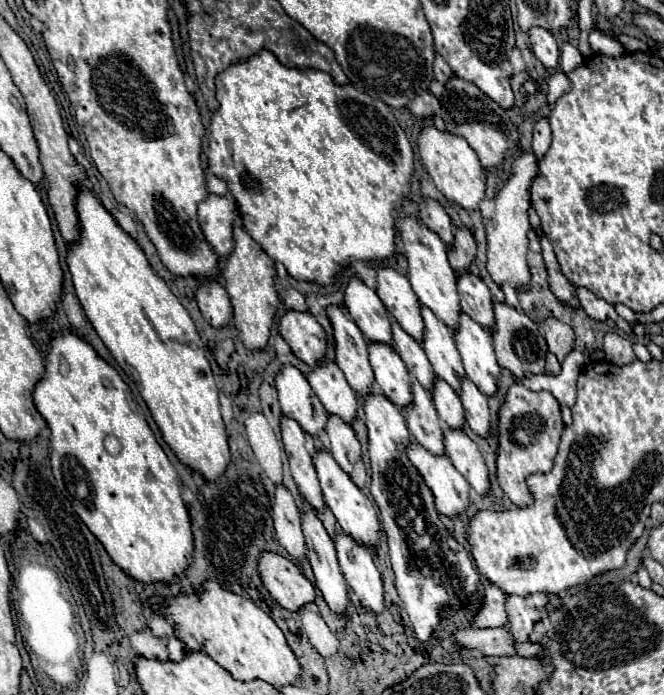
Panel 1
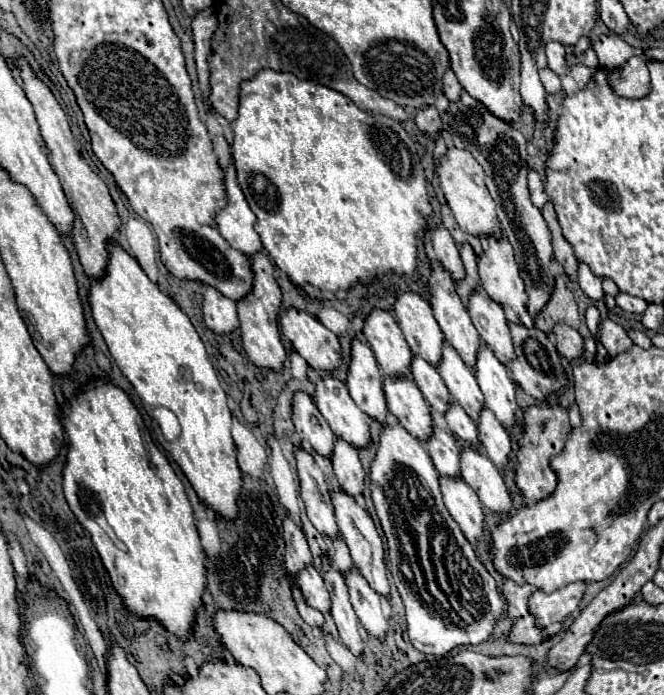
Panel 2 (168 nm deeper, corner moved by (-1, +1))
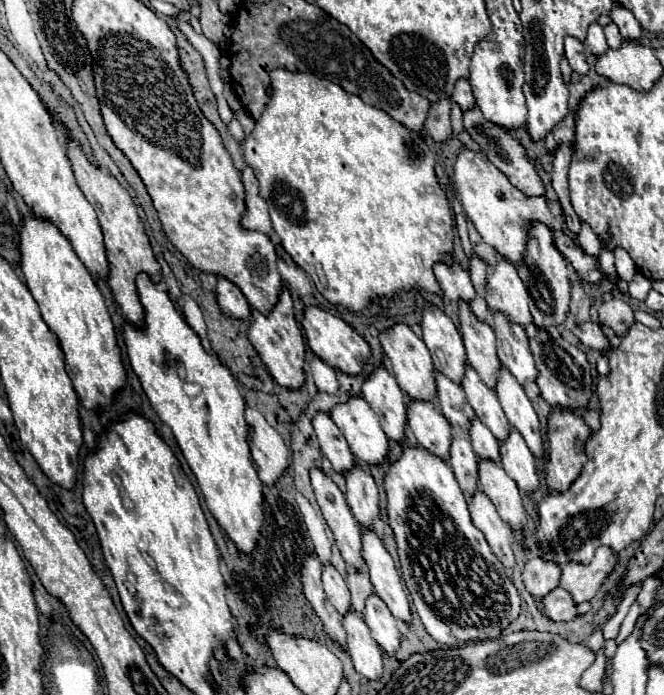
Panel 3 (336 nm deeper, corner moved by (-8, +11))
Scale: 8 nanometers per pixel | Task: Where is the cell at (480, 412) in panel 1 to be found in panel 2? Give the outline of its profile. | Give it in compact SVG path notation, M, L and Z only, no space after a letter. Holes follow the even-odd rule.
M483 407L479 413L477 431L479 431L479 439L483 443L487 457L499 469L503 469L507 465L507 457L511 453L511 441L509 441L505 427L497 421L497 417L493 415L493 411L489 407Z

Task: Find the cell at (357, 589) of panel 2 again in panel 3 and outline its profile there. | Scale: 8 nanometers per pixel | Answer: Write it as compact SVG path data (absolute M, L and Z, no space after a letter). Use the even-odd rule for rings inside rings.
M368 597L364 609L364 621L372 633L372 639L386 655L394 655L400 647L400 631L390 609L380 597Z

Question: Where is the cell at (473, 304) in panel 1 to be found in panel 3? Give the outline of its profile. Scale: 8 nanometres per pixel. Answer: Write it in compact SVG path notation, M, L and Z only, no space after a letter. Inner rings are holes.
M492 313L492 325L496 331L498 357L502 365L516 377L520 385L526 381L536 381L538 369L528 347L528 337L520 325L510 323L502 313Z

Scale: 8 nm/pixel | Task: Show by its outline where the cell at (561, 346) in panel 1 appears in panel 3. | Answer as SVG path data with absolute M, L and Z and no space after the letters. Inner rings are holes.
M584 323L584 325L576 325L574 329L574 335L586 345L586 347L592 347L596 351L608 351L610 349L610 343L608 343L608 337L602 333L602 327L598 323Z

